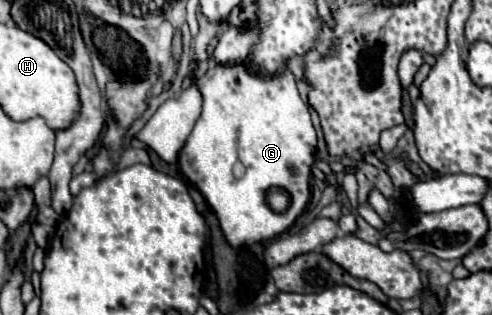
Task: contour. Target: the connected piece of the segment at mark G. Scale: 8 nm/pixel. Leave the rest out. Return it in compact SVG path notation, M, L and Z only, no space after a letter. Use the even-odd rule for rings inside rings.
M244 64L238 66L210 66L208 72L198 80L202 92L202 114L196 120L184 148L180 150L182 174L202 192L208 206L216 212L220 228L230 246L254 244L270 240L282 234L300 214L292 202L288 210L274 212L266 204L266 190L272 186L284 188L294 200L298 196L310 196L310 166L316 160L316 132L310 120L306 102L300 98L294 74L284 70L278 76L250 74ZM242 164L242 176L234 174L234 166Z

